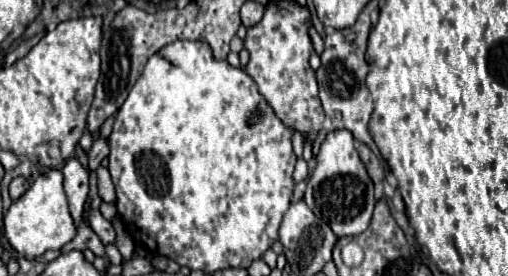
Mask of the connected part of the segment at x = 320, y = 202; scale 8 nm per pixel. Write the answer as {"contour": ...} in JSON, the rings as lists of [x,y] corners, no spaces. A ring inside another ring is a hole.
{"contour":[[[331,131],[321,143],[317,153],[317,167],[307,181],[303,201],[319,219],[329,223],[337,237],[355,237],[369,227],[375,207],[373,181],[369,179],[365,165],[359,159],[353,135],[349,131]]]}

